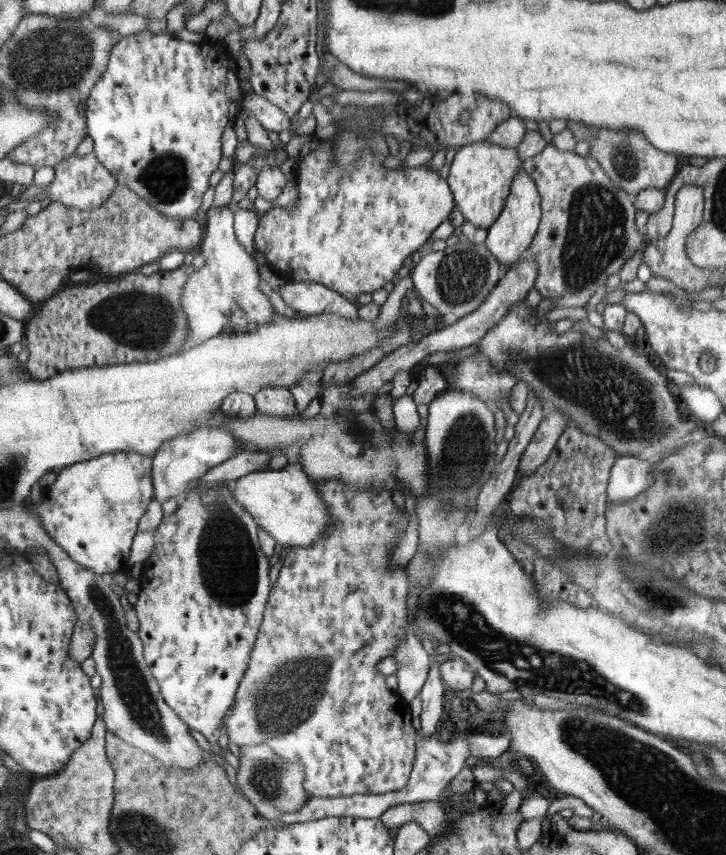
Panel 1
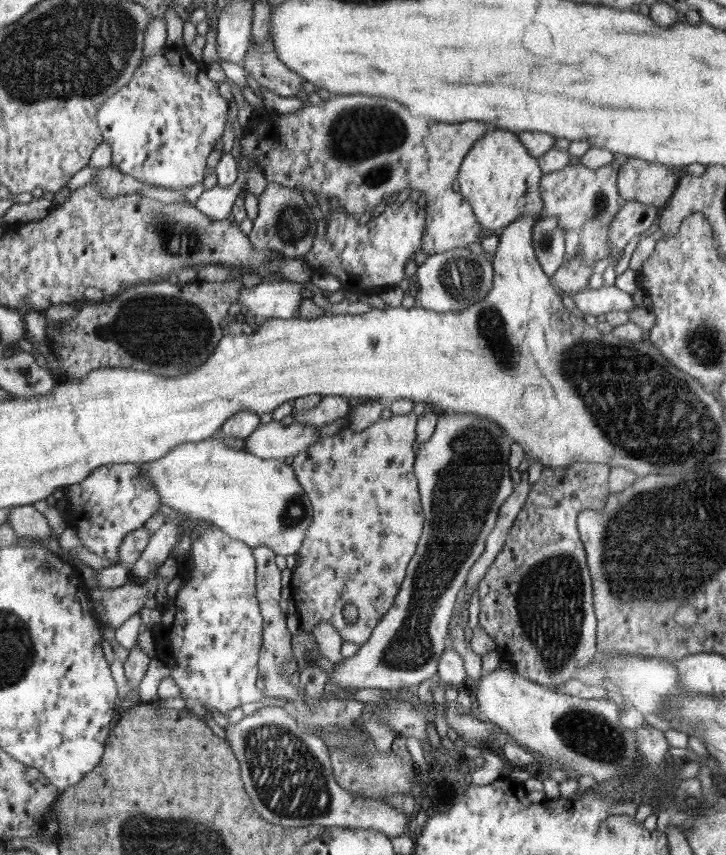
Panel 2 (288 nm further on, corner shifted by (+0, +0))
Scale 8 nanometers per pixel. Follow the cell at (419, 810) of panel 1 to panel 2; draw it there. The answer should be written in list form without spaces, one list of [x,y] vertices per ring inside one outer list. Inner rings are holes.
[[[259,708],[241,722],[227,724],[225,736],[243,766],[243,788],[263,820],[283,828],[371,828],[385,836],[401,836],[407,832],[411,814],[339,788],[325,742],[303,730],[289,708]]]

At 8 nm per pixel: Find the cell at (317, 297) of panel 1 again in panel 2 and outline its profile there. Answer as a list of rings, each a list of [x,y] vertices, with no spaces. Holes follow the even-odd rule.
[[[261,282],[253,288],[241,288],[237,302],[239,306],[251,310],[259,322],[267,318],[291,320],[303,304],[301,300],[303,286],[305,284],[295,284],[295,282],[281,282],[281,284]]]

